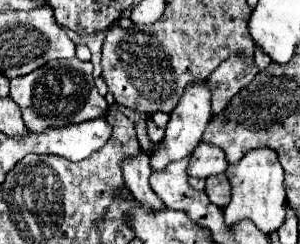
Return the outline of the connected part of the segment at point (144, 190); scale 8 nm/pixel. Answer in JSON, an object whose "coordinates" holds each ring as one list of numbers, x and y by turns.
{"coordinates":[[139,150,139,154,135,154,133,158,125,158,125,162,121,162,121,172,123,172,125,186,129,188,129,192,147,210,159,210,159,208,163,208,163,202,153,194,153,190,149,186,149,174,151,174,149,156,151,156,149,152]]}

